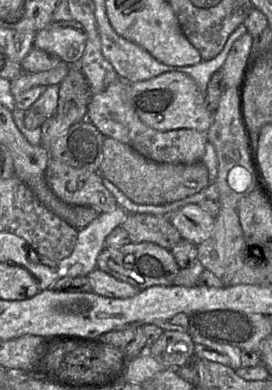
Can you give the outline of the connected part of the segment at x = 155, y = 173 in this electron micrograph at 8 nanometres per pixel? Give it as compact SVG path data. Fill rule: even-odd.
M111 137L104 138L99 173L138 205L170 204L192 196L210 184L208 170L201 161L193 164L156 163Z

